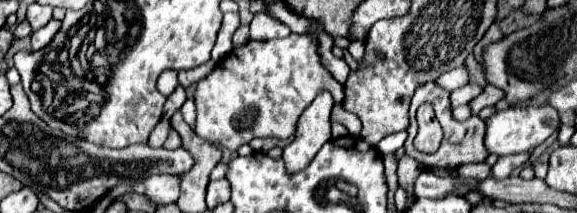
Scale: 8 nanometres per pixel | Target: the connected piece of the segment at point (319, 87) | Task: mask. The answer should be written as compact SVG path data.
M312 21L312 33L290 33L284 39L270 41L248 41L242 47L236 47L232 55L228 55L216 69L198 81L194 99L196 99L196 125L194 133L218 147L226 147L236 151L240 145L250 143L254 137L278 137L288 139L294 129L298 115L310 105L310 101L320 91L330 91L334 101L342 101L344 87L330 75L330 71L322 65L320 59L320 43L318 35L324 31L322 21Z

